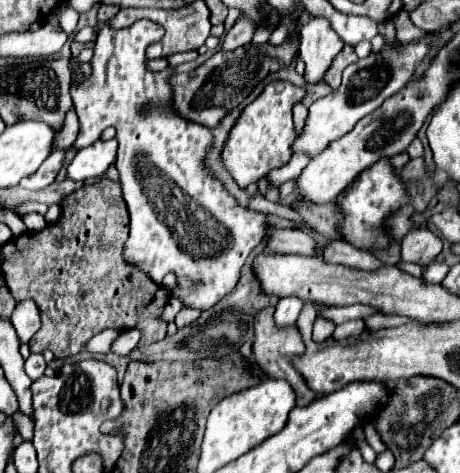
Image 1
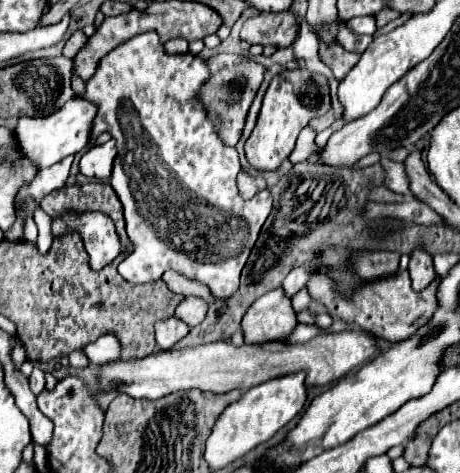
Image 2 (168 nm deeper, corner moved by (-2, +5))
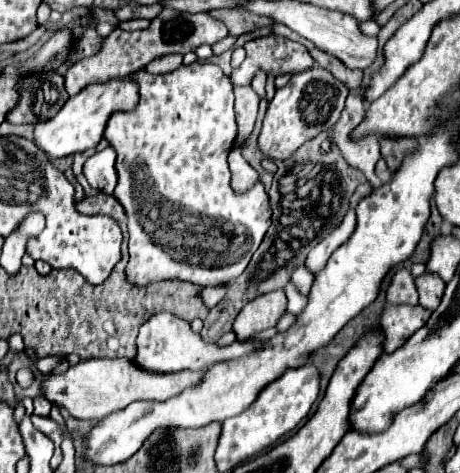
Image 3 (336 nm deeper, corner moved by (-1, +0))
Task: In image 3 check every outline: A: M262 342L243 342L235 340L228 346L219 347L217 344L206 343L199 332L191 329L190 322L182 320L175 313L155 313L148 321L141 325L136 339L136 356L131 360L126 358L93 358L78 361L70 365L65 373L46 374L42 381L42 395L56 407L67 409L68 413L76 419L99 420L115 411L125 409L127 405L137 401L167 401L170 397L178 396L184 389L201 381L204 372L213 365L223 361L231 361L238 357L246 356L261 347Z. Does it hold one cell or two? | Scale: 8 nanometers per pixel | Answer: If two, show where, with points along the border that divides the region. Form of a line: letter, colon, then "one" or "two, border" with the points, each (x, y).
A: two, border (130, 360), (148, 372), (203, 372)

